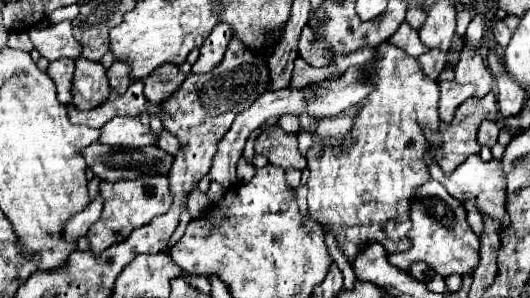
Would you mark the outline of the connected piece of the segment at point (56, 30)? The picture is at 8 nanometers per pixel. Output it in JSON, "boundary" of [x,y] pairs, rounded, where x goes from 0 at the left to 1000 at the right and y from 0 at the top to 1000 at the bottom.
{"boundary":[[[117,70],[106,84],[91,84],[83,97],[57,97],[57,138],[64,164],[75,171],[79,191],[91,205],[106,205],[117,191],[143,198],[155,185],[155,144],[140,131],[140,84],[136,70]]]}

